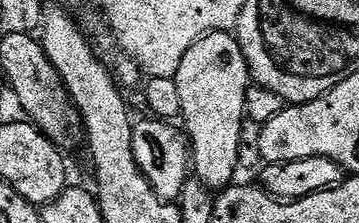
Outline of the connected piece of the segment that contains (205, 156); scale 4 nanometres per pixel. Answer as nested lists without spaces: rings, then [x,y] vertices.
[[[230,32],[208,33],[200,41],[193,43],[189,51],[185,51],[181,67],[177,67],[174,78],[177,92],[181,95],[181,122],[183,121],[182,128],[191,150],[194,176],[207,189],[222,191],[236,180],[235,172],[239,169],[239,144],[243,141],[243,125],[245,126],[245,95],[253,84],[238,36]]]

